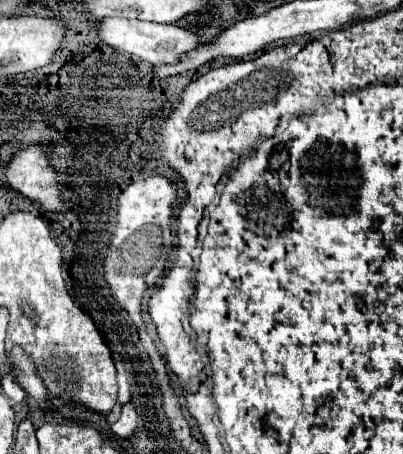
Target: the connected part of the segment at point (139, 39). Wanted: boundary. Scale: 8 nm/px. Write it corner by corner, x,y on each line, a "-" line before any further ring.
104,18
98,26
100,38
116,50
124,50
138,60
146,60
154,66
178,64
184,56
194,52
200,46
200,38
196,32
188,28
180,28
176,24
158,24
158,22
142,22
142,20
126,20
126,18

